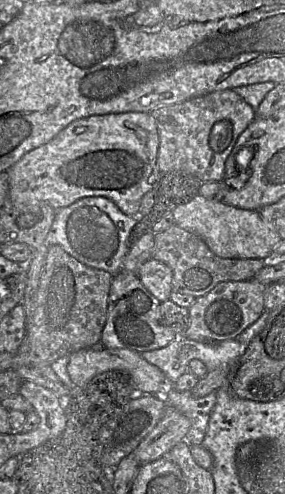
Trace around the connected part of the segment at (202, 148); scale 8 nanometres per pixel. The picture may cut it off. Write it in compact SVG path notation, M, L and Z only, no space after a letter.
M226 89L221 91L216 91L209 93L207 95L195 97L181 103L168 105L159 107L153 110L150 113L157 125L158 132L159 132L159 150L158 150L158 167L162 174L166 173L182 173L182 174L189 174L199 178L203 183L206 182L215 182L215 181L223 181L225 180L225 162L233 150L236 141L240 134L247 128L247 126L257 117L256 111L235 91L232 89Z

